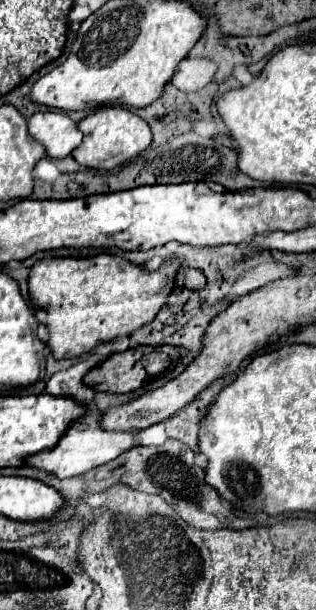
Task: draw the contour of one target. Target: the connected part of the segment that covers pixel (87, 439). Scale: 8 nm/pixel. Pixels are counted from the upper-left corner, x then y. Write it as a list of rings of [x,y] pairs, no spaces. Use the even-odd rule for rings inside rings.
[[[92,410],[92,414],[88,418],[82,418],[80,422],[76,422],[76,428],[68,430],[68,434],[64,434],[64,440],[60,440],[60,446],[56,446],[56,450],[52,452],[44,452],[44,454],[36,454],[36,458],[32,458],[32,462],[28,462],[28,466],[36,466],[40,470],[52,472],[58,478],[72,478],[78,474],[84,474],[88,470],[94,470],[114,458],[118,458],[120,454],[132,450],[134,446],[138,446],[138,434],[140,432],[108,432],[100,428],[100,418],[102,414],[98,410]]]

